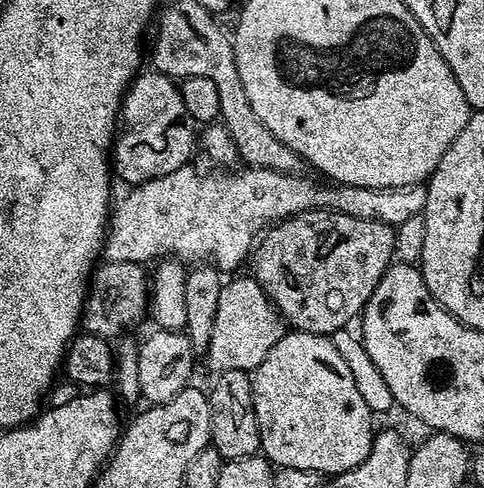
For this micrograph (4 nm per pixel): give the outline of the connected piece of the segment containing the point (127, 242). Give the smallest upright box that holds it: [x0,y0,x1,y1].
[102,165,427,272]

